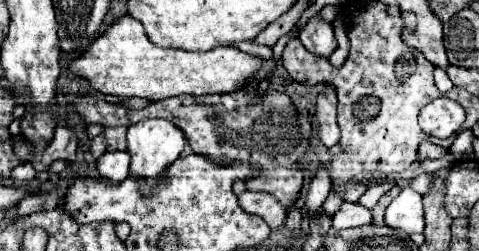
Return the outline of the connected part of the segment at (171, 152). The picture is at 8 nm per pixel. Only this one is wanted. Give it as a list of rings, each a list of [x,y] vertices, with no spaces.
[[[144,119],[128,127],[128,153],[132,155],[130,173],[140,179],[140,189],[144,195],[154,185],[154,179],[162,175],[162,171],[180,157],[184,143],[184,133],[168,119]]]

